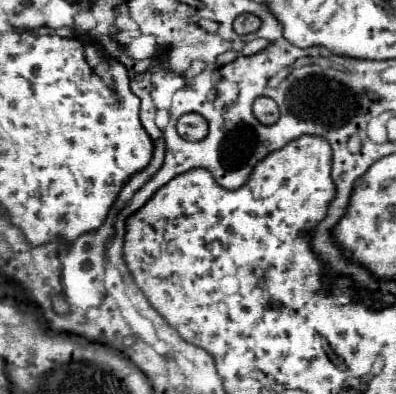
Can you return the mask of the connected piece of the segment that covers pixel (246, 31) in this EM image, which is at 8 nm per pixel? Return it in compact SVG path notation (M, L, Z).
M250 13L238 15L236 21L234 21L234 31L236 31L238 35L250 35L250 33L254 33L258 27L260 27L260 19L258 19L256 15L250 15Z

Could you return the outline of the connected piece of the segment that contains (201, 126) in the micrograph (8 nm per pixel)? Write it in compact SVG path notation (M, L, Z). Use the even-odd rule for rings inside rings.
M186 113L178 119L178 133L180 137L189 141L200 141L208 135L208 123L198 113Z

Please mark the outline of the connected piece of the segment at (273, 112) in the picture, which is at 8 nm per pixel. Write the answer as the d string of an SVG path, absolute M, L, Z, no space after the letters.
M258 97L254 101L254 115L264 125L272 125L274 121L278 121L278 105L276 105L276 101L268 99L268 97Z

